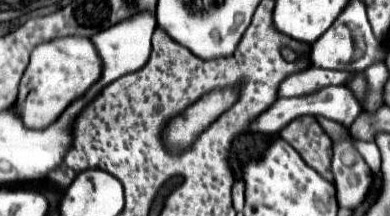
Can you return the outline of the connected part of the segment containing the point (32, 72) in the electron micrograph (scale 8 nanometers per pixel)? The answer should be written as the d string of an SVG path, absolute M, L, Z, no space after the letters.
M61 37L41 43L31 53L31 63L19 85L17 107L23 123L31 129L43 129L51 125L63 109L83 95L101 75L101 59L87 37Z

